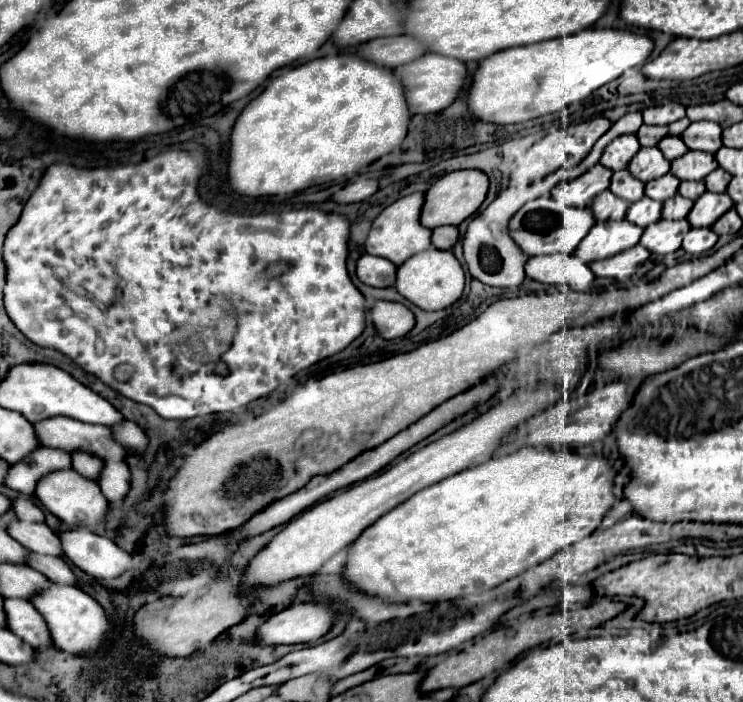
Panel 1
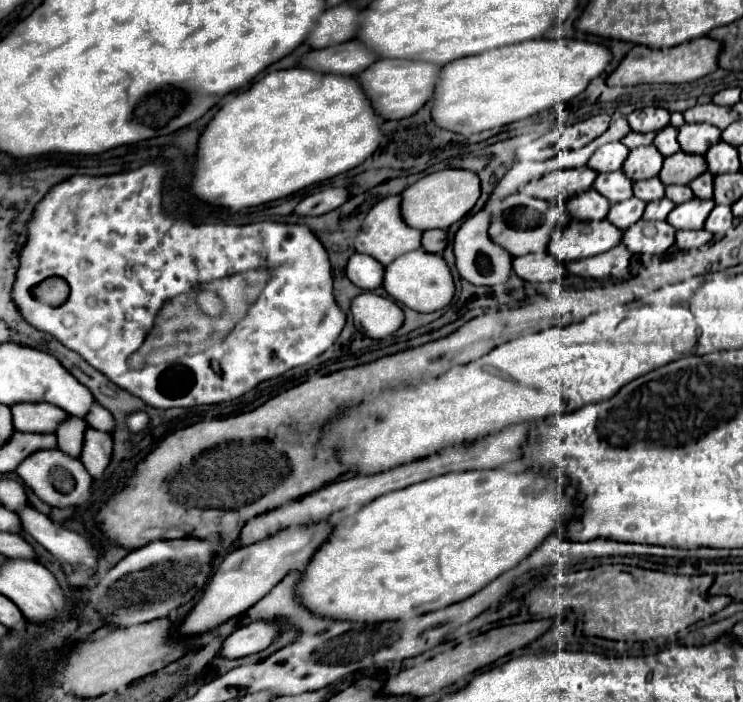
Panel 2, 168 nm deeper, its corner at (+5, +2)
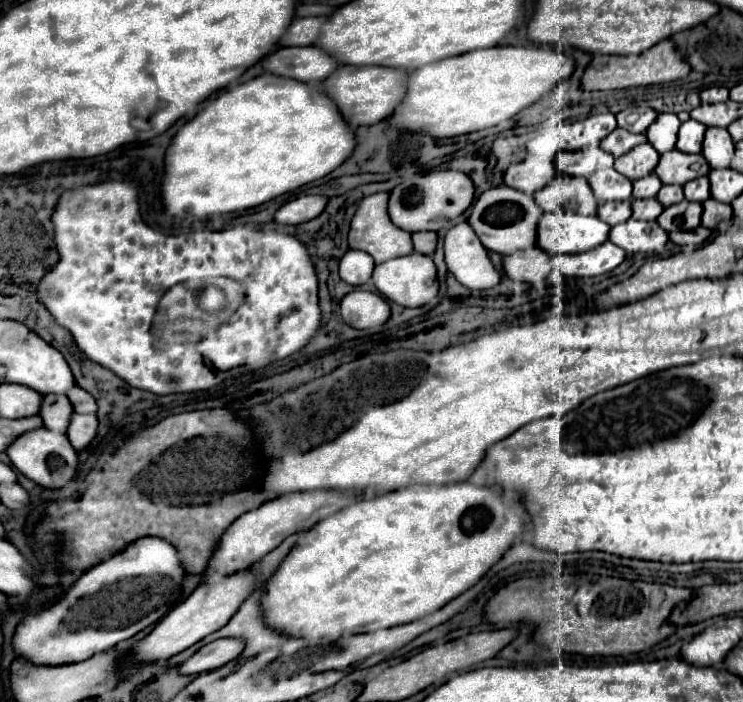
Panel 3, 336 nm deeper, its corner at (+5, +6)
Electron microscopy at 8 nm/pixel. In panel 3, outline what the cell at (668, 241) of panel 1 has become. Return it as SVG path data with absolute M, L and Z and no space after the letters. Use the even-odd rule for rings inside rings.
M629 218L629 222L611 228L609 240L627 252L651 254L651 252L661 252L665 248L669 234L657 222L641 222Z

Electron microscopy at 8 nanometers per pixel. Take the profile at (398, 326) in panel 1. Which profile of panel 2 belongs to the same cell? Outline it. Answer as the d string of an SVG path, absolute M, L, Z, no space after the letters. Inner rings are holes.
M363 292L351 304L353 324L369 338L385 338L401 328L403 310L391 300L373 292Z

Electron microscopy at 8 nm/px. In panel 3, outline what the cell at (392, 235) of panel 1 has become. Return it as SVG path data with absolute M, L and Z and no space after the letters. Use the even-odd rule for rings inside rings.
M381 192L381 194L371 194L367 198L363 198L359 202L359 208L351 220L351 230L349 230L349 248L353 250L363 250L367 254L373 256L375 264L381 264L385 260L391 258L399 258L399 256L407 256L413 252L413 242L411 242L411 234L397 228L389 214L387 214L387 202L389 202L389 194Z

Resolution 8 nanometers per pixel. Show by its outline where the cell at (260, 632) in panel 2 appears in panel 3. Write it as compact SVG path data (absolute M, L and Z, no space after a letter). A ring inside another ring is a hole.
M221 638L207 646L203 646L199 652L195 652L187 662L181 664L183 674L201 674L215 668L221 668L223 664L235 660L245 650L243 638Z

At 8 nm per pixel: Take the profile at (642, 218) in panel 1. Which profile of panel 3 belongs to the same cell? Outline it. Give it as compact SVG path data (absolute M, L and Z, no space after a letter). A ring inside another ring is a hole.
M625 200L625 202L605 202L597 210L597 216L603 222L609 222L609 226L615 226L615 224L621 224L621 222L629 220L631 214L633 214L633 210L631 210L631 202L629 200Z

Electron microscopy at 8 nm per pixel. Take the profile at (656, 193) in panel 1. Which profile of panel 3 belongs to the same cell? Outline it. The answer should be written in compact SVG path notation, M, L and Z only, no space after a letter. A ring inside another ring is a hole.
M649 174L645 178L639 178L633 182L633 198L655 198L663 182L657 174Z

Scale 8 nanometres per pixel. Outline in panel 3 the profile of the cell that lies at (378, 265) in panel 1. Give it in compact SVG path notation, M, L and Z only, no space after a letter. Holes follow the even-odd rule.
M349 250L349 252L341 258L339 276L341 276L345 282L349 282L349 284L359 286L359 284L365 284L365 282L371 280L373 268L375 268L375 262L373 262L373 258L371 258L367 252Z

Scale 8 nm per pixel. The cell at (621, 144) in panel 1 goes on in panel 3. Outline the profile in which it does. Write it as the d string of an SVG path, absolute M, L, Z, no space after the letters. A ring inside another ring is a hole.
M587 148L587 150L581 150L577 154L577 164L573 166L573 176L591 176L595 170L601 170L605 166L613 166L615 158L613 154L601 150L601 148Z

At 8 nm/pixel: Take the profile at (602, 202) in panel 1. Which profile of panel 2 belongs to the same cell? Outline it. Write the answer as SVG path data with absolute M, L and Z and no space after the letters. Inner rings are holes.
M591 188L585 194L579 194L567 202L561 202L561 210L575 220L601 220L609 212L609 202Z

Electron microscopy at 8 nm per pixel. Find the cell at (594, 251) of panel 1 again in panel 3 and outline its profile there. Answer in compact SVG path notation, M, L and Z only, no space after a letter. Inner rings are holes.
M547 212L541 216L537 228L537 244L551 256L579 254L607 242L609 230L611 226L601 222L597 216Z

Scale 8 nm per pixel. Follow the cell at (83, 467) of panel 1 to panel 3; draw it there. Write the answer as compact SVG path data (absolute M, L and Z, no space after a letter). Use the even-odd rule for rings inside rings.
M55 394L45 396L45 406L41 406L41 418L45 422L45 428L59 434L67 434L71 414L73 406L65 396L55 396Z

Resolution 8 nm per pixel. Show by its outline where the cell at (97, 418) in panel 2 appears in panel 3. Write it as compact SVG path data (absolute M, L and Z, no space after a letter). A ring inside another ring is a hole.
M73 386L67 398L71 400L75 412L79 412L79 414L93 414L93 416L97 414L97 402L95 402L95 398L91 394L85 394L79 386Z

